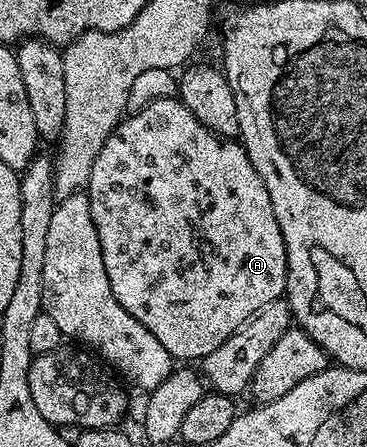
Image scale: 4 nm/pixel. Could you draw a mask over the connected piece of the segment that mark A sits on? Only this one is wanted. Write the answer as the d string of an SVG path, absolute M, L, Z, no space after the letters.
M178 98L156 100L156 104L148 104L148 108L123 117L108 140L104 140L104 148L100 148L100 156L96 156L96 164L92 164L88 193L92 220L100 236L104 272L108 272L108 284L112 284L112 296L120 300L128 316L140 320L140 324L144 324L144 328L148 328L148 332L152 332L152 336L156 336L156 340L168 348L171 358L203 360L265 306L285 295L288 256L284 248L284 236L280 236L280 224L276 224L276 212L272 212L272 200L268 200L268 188L264 188L264 180L260 180L256 168L252 168L252 160L248 160L241 141L219 138L204 128L204 124L200 124L200 120L196 120L196 116L192 116L192 112L188 112L186 105Z

